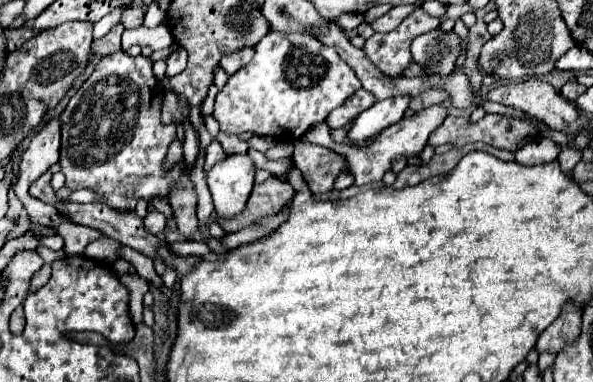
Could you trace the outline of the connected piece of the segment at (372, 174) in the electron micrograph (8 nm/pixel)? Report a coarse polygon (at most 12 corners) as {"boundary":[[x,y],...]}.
{"boundary":[[421,109],[367,147],[336,143],[326,123],[305,138],[347,155],[355,185],[381,181],[397,157],[417,157],[447,111]]}

